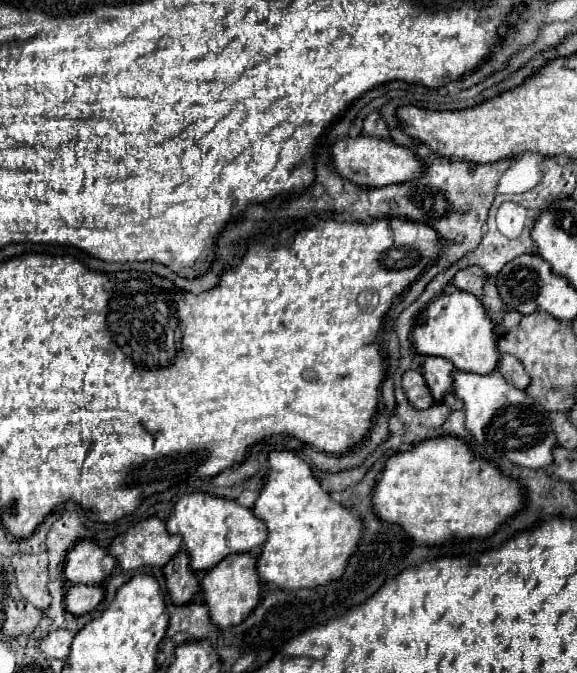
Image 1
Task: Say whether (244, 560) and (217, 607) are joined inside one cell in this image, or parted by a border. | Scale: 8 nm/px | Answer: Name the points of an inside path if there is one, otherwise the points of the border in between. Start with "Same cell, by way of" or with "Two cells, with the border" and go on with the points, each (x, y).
Same cell, by way of (236, 568), (232, 594)

